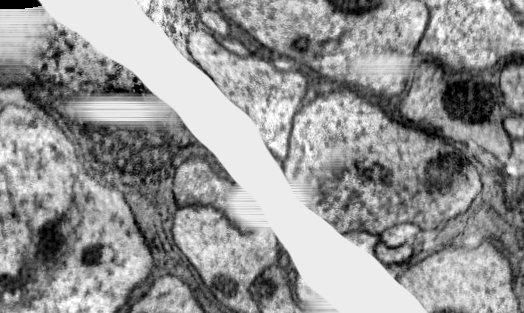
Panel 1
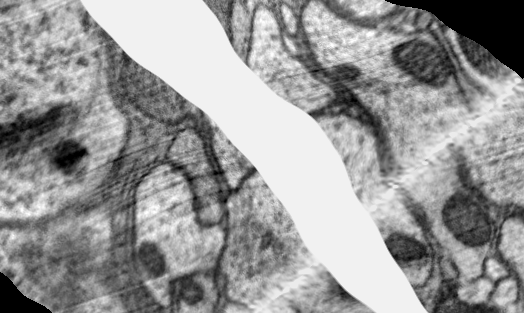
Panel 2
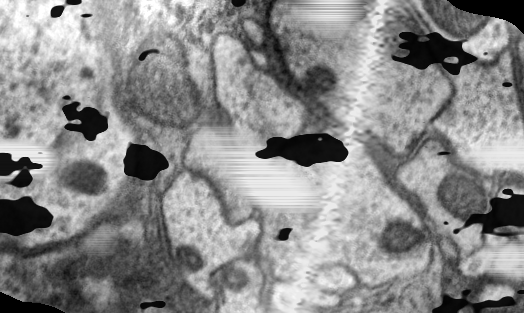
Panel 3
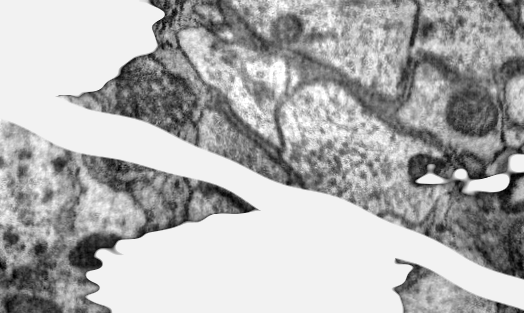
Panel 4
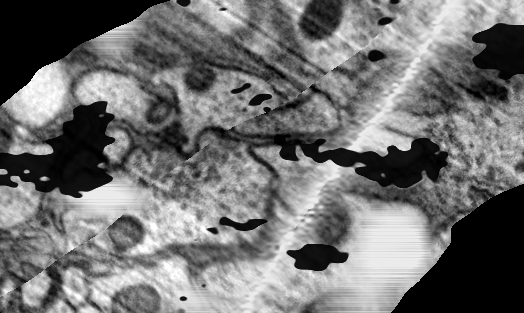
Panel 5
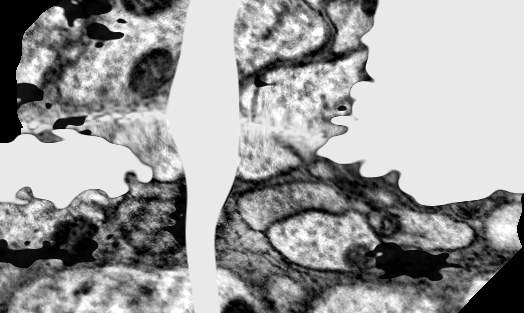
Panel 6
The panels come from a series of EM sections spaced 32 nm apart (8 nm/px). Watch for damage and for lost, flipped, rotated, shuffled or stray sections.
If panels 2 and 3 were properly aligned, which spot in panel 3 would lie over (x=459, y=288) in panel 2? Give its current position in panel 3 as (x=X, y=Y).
(x=461, y=264)

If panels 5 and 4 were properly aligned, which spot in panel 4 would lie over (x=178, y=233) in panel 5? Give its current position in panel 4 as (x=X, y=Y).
(x=383, y=134)

